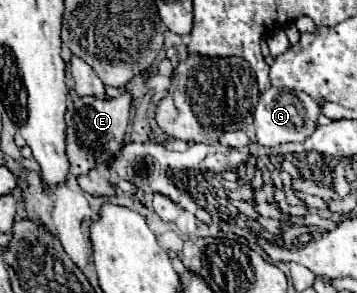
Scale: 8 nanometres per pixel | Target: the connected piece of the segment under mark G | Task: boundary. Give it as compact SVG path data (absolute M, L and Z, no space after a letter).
M270 88L260 96L254 112L256 138L260 146L280 146L286 142L304 142L318 126L320 106L304 92L292 92L282 88Z

